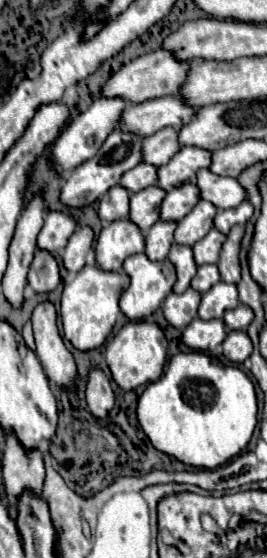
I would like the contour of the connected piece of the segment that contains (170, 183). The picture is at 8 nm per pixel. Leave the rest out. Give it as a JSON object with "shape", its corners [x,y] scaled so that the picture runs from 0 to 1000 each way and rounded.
{"shape":[[[674,265],[629,294],[592,301],[584,333],[637,344],[682,330],[734,330],[734,305],[787,294],[787,272],[757,265]]]}

